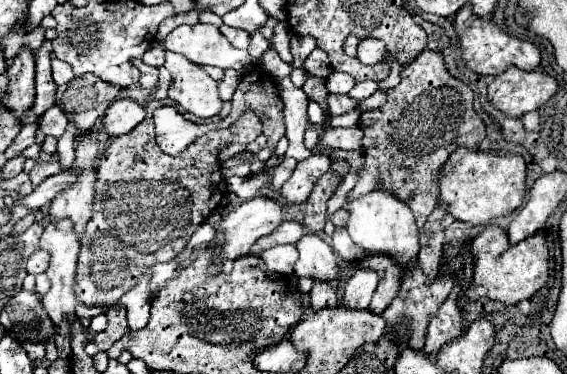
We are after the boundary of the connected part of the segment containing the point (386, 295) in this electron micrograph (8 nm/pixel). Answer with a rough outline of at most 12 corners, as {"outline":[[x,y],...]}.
{"outline":[[366,253],[380,281],[370,311],[382,313],[398,295],[404,269],[392,257]]}

